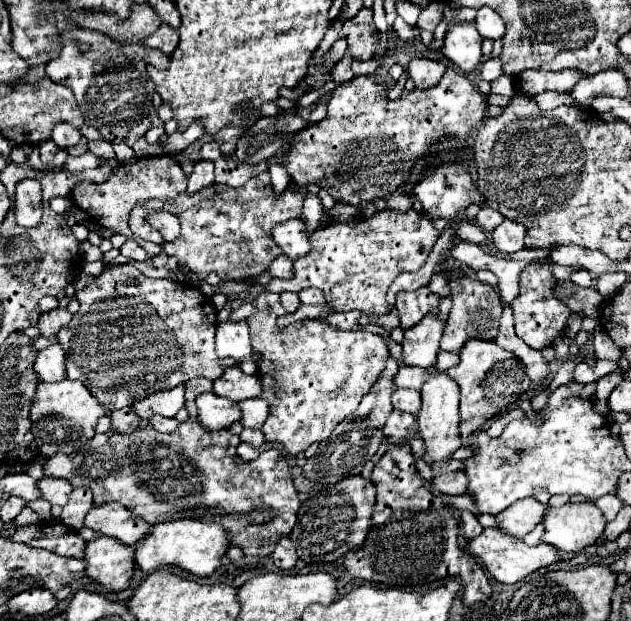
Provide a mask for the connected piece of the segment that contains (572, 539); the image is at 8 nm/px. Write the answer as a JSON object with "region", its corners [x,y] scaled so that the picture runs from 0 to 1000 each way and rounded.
{"region":[[[899,810],[892,816],[867,816],[864,858],[857,871],[883,881],[886,887],[914,890],[940,878],[959,852],[959,833],[943,810]]]}

